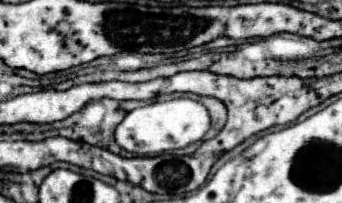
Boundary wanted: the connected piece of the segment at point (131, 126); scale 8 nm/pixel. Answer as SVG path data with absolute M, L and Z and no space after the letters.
M173 98L165 102L151 102L147 106L131 110L117 126L115 142L137 156L151 156L175 148L185 148L201 140L207 130L209 130L209 114L201 102L191 98Z

